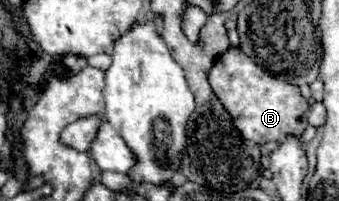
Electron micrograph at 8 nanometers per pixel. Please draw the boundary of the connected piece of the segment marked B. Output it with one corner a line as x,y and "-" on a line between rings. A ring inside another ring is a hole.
230,46
220,54
208,70
208,80
214,94
234,120
234,126
246,140
264,144
270,140
282,140
284,136
302,136
308,126
308,100
300,94
298,86
284,82
256,66
240,48

